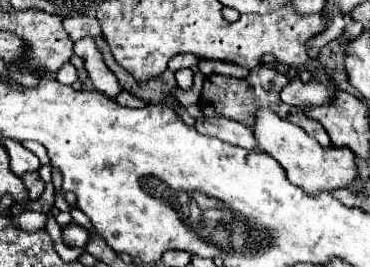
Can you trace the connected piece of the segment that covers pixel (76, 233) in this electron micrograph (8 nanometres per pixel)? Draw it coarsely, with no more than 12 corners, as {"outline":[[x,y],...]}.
{"outline":[[71,222],[63,228],[67,246],[85,248],[89,232]]}

